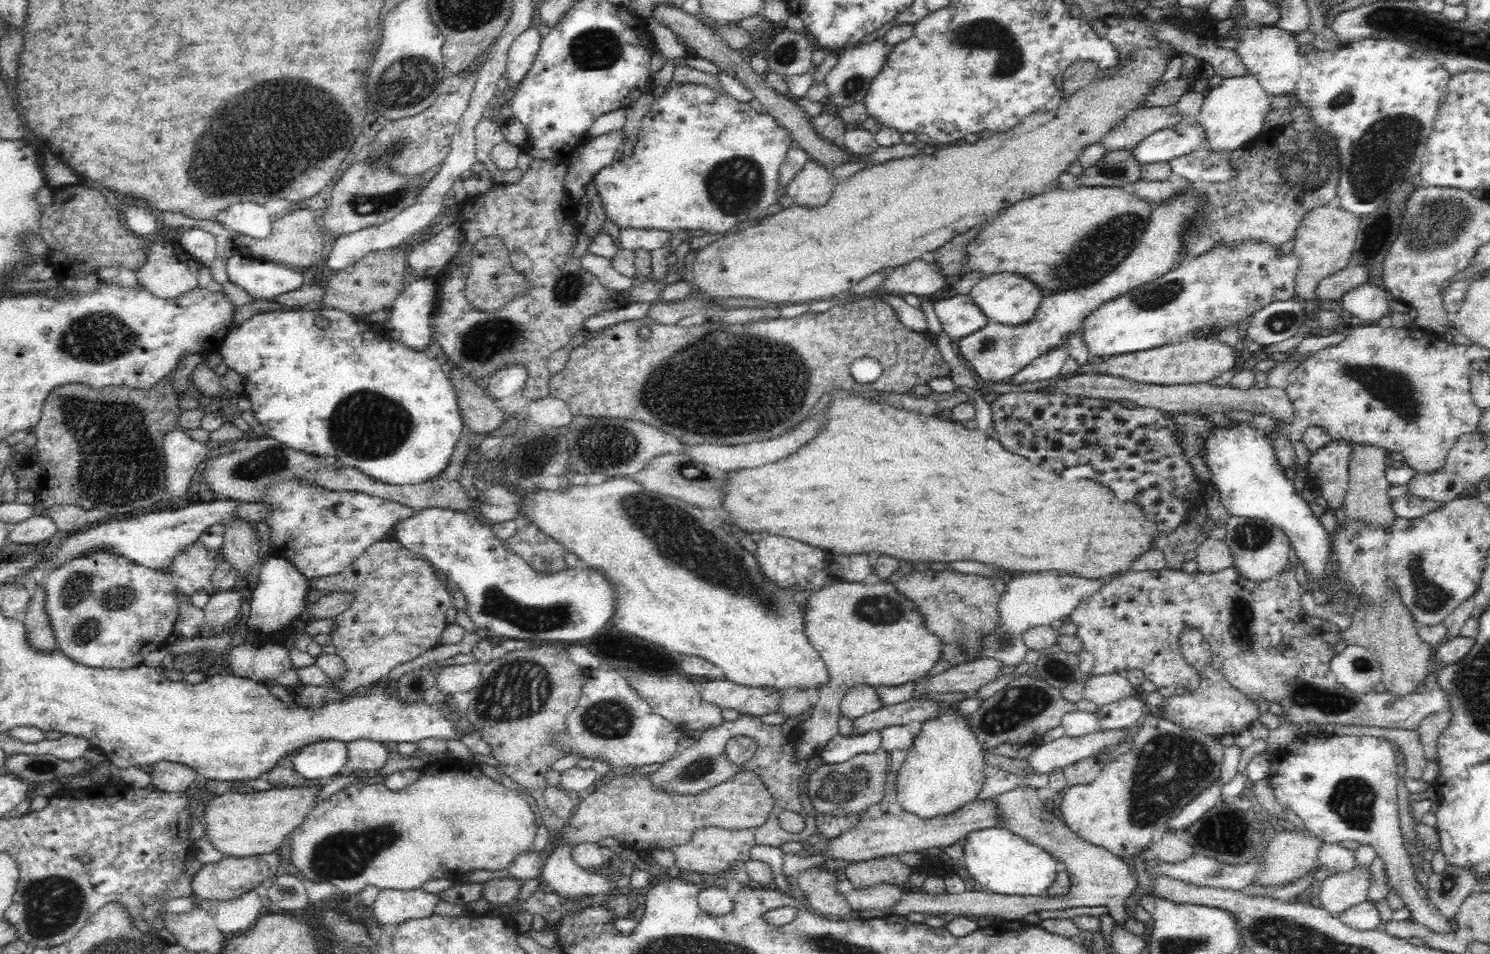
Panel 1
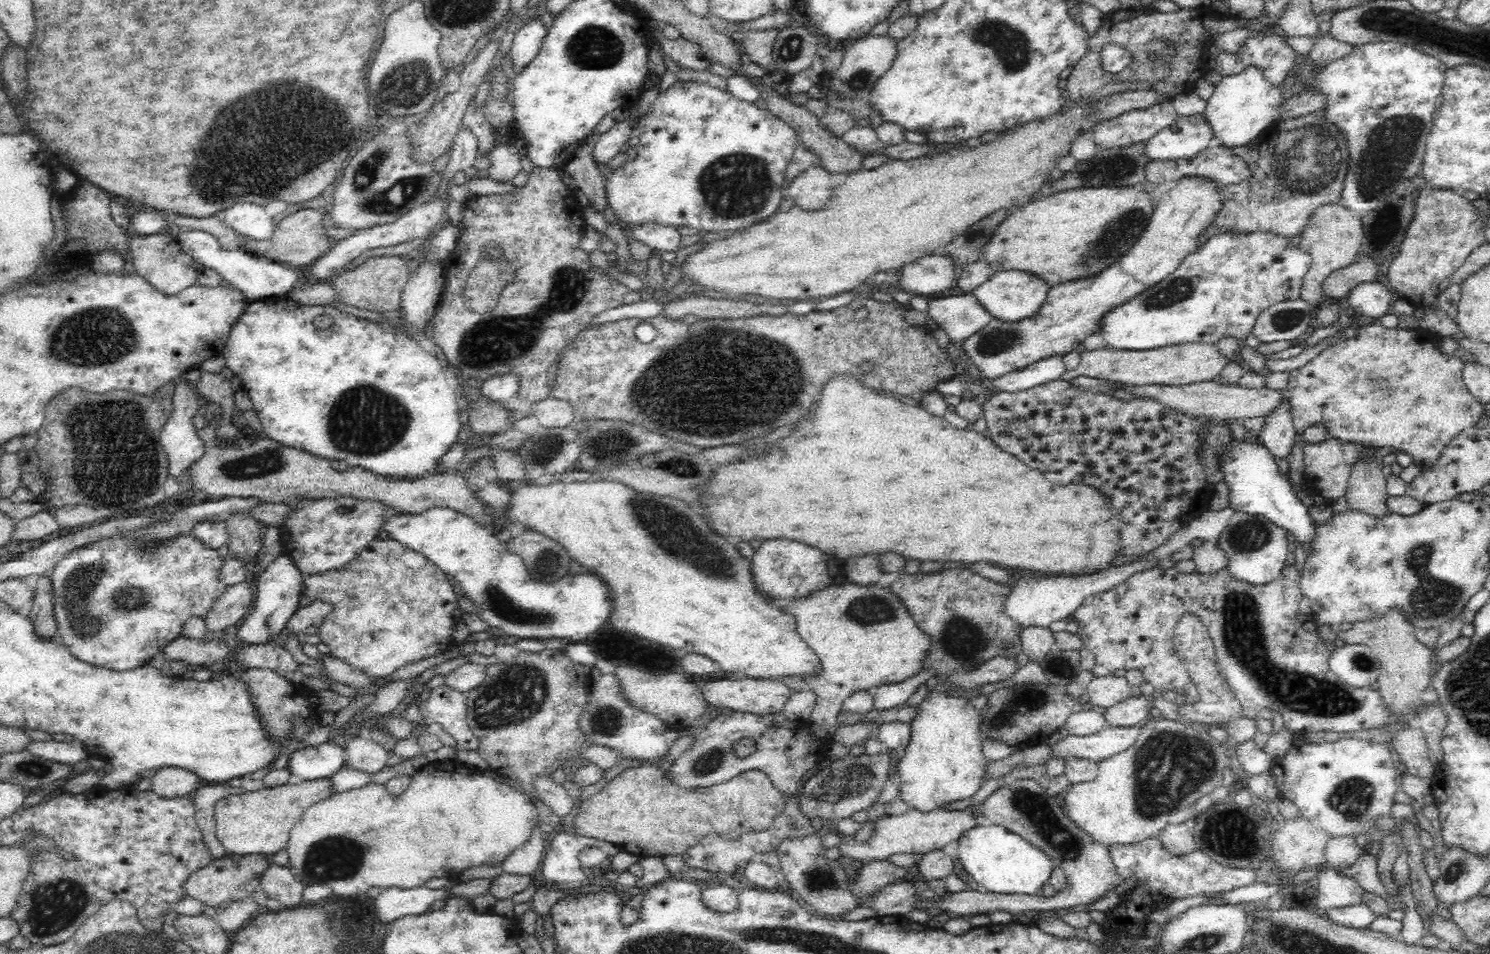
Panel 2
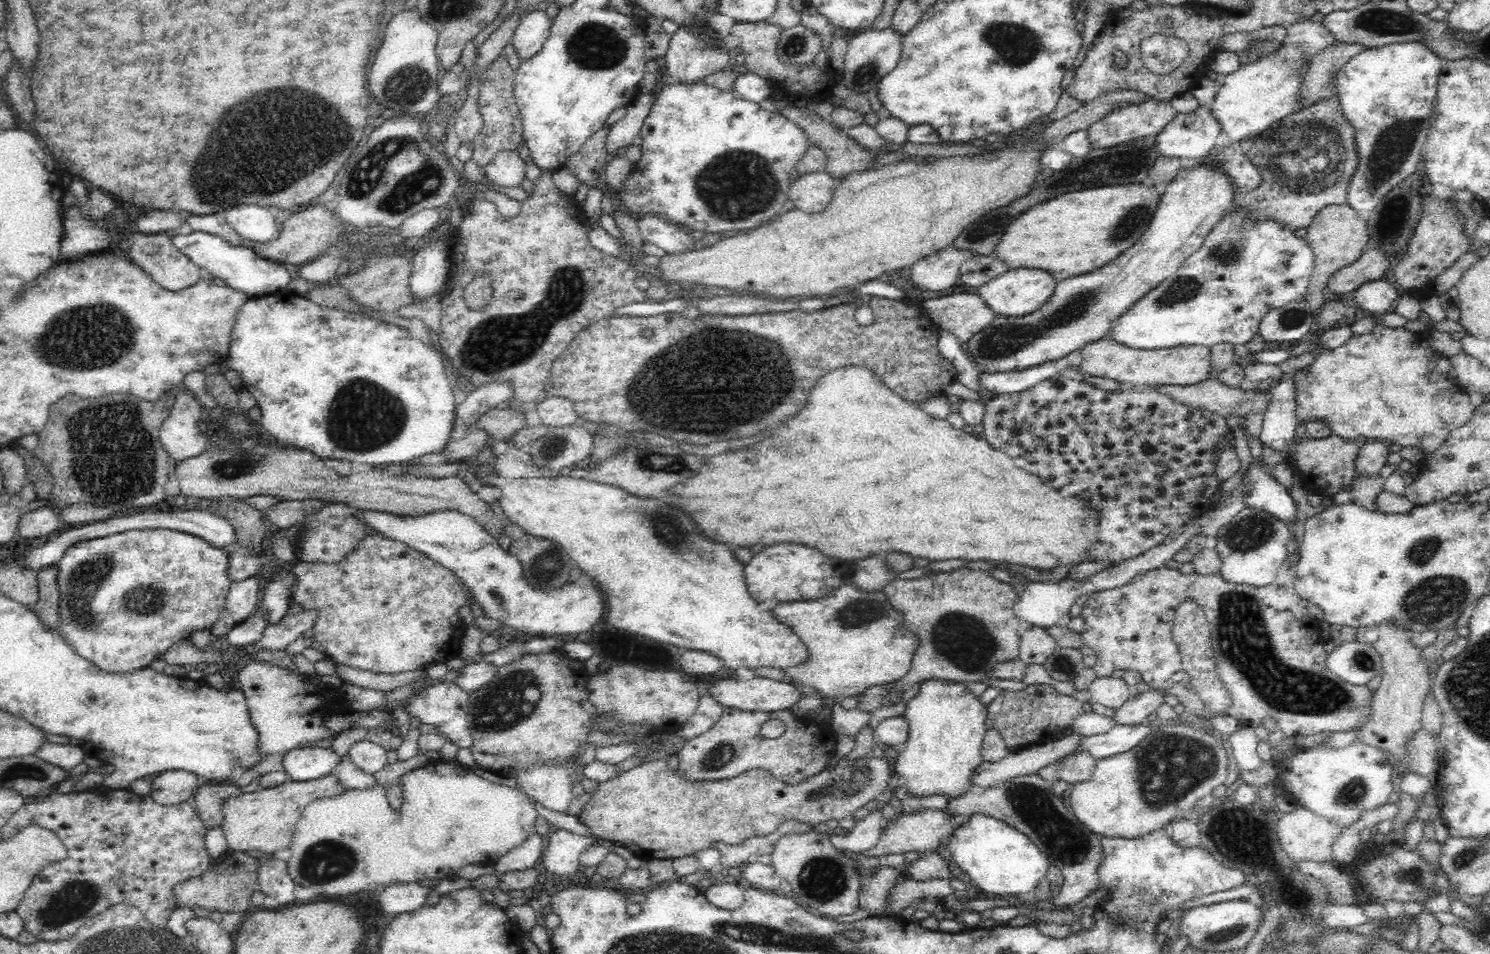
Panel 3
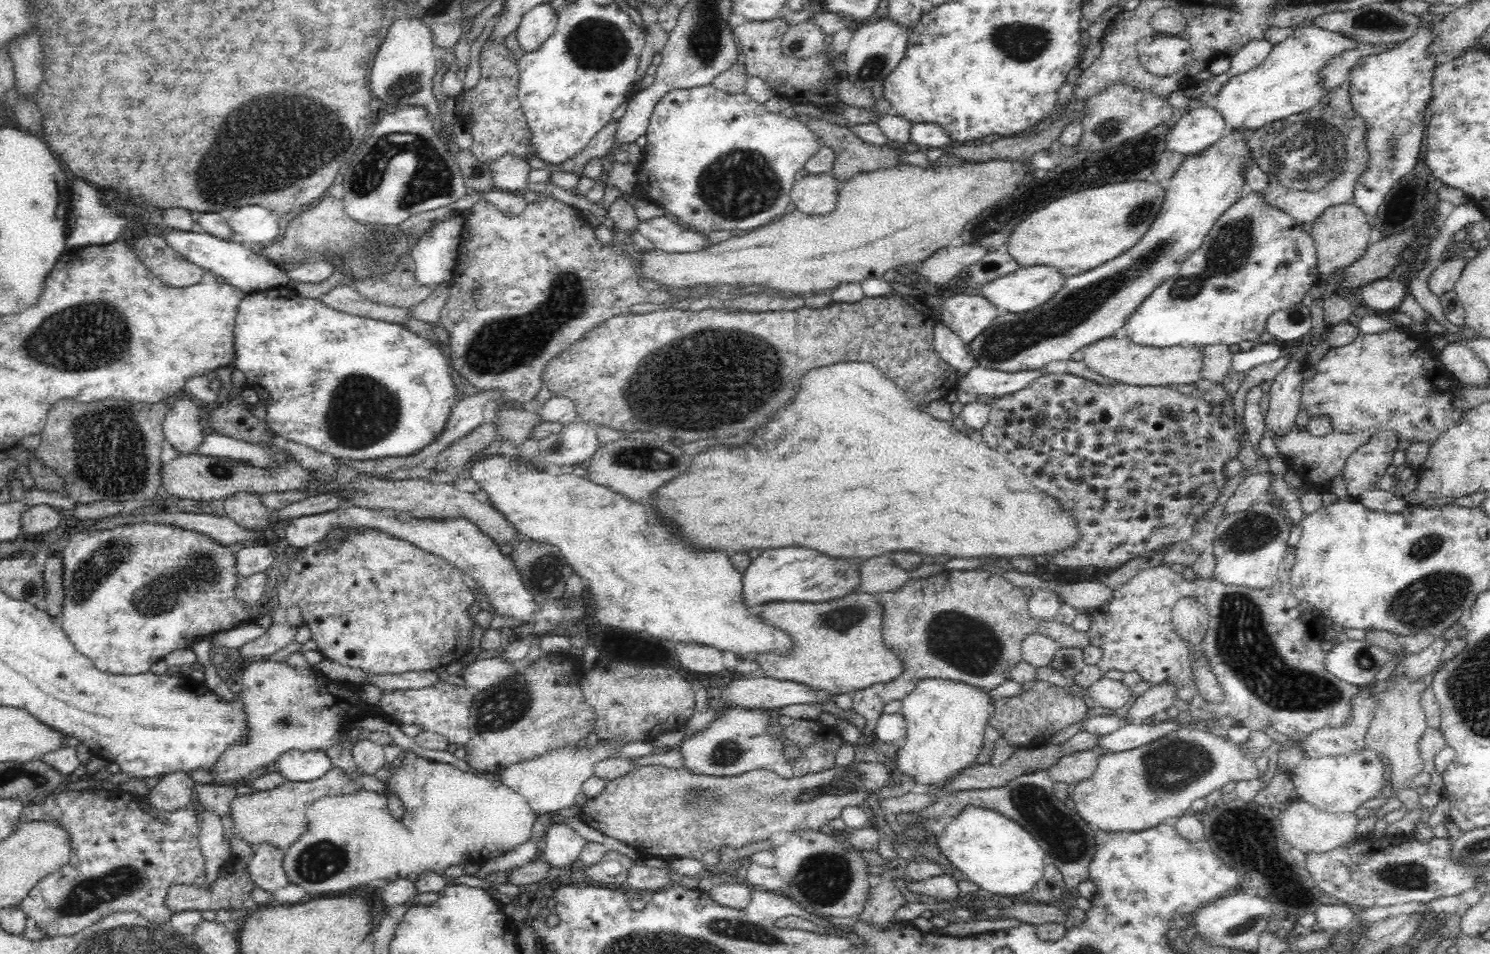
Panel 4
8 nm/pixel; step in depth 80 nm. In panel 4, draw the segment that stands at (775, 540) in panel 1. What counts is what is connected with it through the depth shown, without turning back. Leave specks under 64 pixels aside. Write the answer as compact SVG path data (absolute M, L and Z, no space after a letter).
M811 548L764 550L743 570L742 591L749 608L768 602L829 601L858 590L859 564L862 559L832 558Z

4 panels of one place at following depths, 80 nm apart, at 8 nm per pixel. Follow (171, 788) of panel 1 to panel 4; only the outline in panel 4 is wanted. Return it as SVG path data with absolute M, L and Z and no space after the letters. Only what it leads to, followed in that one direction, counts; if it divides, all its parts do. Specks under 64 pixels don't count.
M171 772L163 775L154 788L148 790L149 804L158 809L179 809L192 800L195 785L189 772Z

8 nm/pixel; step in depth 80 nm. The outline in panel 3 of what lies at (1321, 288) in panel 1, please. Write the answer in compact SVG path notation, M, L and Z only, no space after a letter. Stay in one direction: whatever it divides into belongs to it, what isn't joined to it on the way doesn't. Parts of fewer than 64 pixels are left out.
M1382 247L1366 248L1358 260L1334 272L1328 280L1328 290L1338 296L1348 294L1362 284L1383 279L1389 270L1390 264Z

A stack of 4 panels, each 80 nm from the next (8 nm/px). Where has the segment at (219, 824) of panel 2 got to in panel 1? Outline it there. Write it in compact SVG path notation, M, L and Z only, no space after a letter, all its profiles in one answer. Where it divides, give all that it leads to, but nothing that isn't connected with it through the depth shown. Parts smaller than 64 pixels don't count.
M286 786L252 793L228 791L212 797L201 814L205 839L223 856L247 857L276 850L314 808L313 800L319 790L318 786Z

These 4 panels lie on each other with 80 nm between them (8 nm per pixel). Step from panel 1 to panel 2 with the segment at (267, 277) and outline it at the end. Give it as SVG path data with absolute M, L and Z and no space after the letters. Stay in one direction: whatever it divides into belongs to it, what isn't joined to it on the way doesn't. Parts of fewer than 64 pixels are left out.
M190 230L189 232L182 232L182 234L174 234L174 239L195 262L198 262L204 268L216 271L235 289L241 291L248 302L266 301L280 296L285 297L288 291L298 287L296 269L250 254L249 251L244 252L240 248L230 252L220 250L218 241L209 232Z

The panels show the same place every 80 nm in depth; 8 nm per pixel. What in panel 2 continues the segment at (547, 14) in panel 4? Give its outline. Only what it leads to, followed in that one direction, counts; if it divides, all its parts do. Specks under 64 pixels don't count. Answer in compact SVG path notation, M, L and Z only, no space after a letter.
M531 19L516 36L510 49L510 60L514 66L514 74L526 70L526 66L534 60L542 46L547 29L540 19Z

